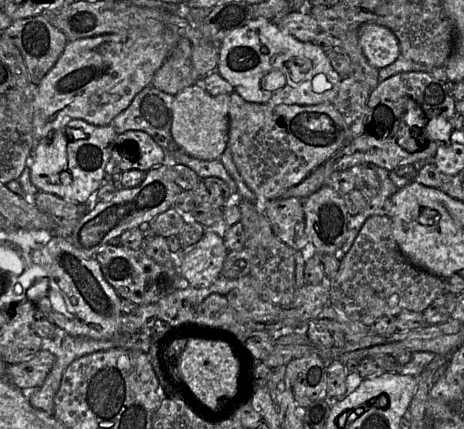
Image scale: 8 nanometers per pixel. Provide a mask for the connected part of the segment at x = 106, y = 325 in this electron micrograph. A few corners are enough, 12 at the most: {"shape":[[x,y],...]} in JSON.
{"shape":[[69,239],[31,252],[47,275],[41,317],[98,340],[118,335],[121,297]]}

